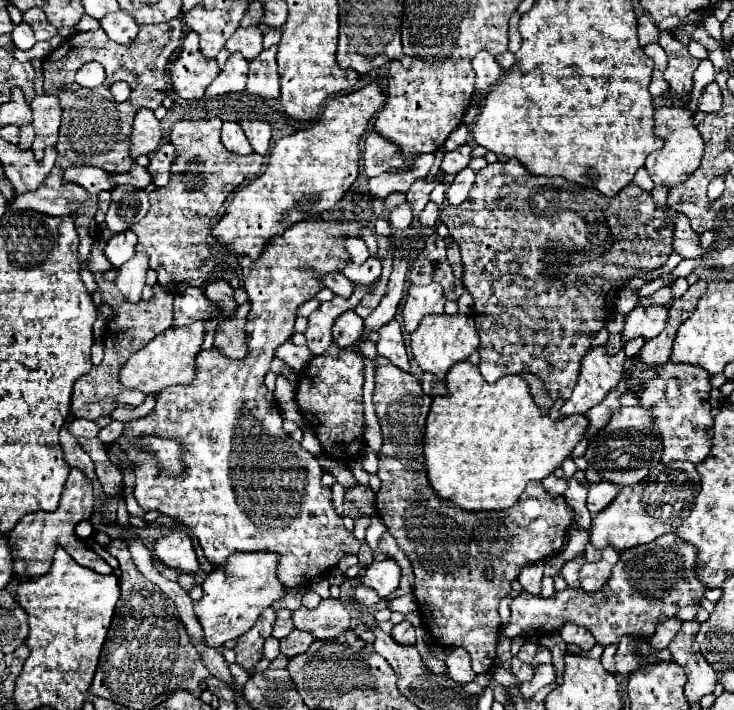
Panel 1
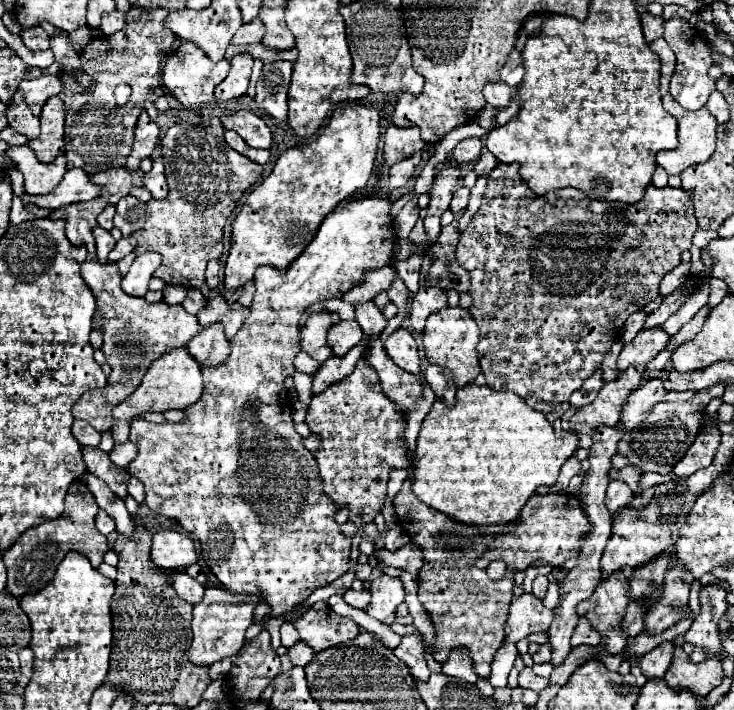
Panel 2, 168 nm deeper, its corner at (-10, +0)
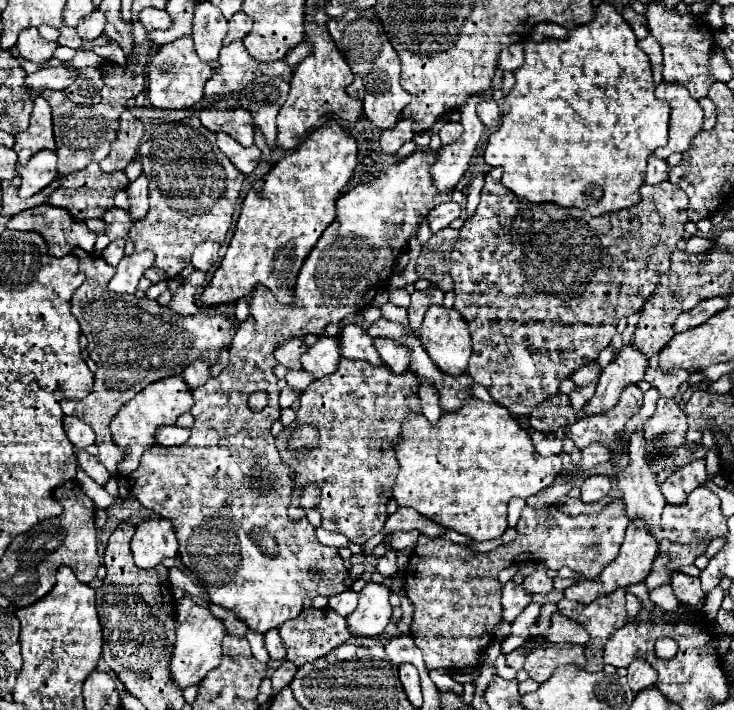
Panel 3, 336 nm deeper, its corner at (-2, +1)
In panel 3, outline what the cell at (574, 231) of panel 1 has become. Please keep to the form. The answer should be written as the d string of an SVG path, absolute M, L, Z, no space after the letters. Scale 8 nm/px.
M492 168L490 172L486 172L484 176L484 188L482 188L482 196L480 196L480 204L478 210L472 218L466 218L462 230L460 230L460 240L456 242L456 248L450 254L450 266L452 266L452 278L454 278L454 308L464 316L466 324L468 324L468 332L472 338L472 358L468 364L468 372L472 372L472 380L476 380L478 384L482 384L484 388L488 388L490 396L494 398L494 402L498 402L500 406L508 408L514 414L524 414L528 416L536 404L544 402L548 396L558 392L558 386L564 378L570 378L570 374L590 362L594 362L600 354L600 350L604 350L612 336L616 334L616 324L620 318L630 316L634 312L638 312L646 300L646 296L652 292L652 288L656 286L656 280L660 280L660 276L666 272L668 268L668 258L672 256L672 252L676 250L678 240L684 236L684 224L688 222L686 210L688 210L688 196L684 194L684 190L680 190L676 184L672 182L664 182L664 184L644 184L642 186L642 202L620 210L620 212L612 212L608 216L590 216L590 212L580 212L578 208L560 208L554 204L528 204L526 200L520 200L516 194L508 192L502 184L500 184L502 172L500 168Z

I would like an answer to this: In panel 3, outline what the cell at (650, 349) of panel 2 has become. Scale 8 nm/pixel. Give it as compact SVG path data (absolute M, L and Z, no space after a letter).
M632 346L622 348L620 356L600 374L596 394L586 402L582 412L586 416L594 416L612 410L628 384L638 384L640 380L644 380L646 368L648 358L642 352L636 352L636 348Z

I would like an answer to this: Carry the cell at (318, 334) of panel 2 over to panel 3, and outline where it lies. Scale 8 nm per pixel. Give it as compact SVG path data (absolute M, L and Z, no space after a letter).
M284 342L282 346L276 348L274 358L286 366L288 370L298 370L300 368L300 356L306 352L306 344L304 342Z

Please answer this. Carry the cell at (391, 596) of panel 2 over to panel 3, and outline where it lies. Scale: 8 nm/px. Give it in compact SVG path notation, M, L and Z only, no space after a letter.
M368 582L358 594L356 610L346 618L346 626L352 636L376 638L384 632L392 618L392 606L388 602L390 590L384 584Z

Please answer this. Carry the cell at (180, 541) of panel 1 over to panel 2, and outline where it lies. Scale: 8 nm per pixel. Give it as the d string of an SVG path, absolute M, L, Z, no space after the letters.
M162 531L152 537L150 559L160 569L182 569L196 563L196 547L186 533Z

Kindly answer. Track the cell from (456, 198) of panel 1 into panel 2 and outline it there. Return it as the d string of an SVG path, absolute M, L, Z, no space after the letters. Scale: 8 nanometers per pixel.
M464 185L456 187L456 191L454 191L454 197L452 197L452 203L450 203L450 209L452 209L454 213L458 213L458 211L466 209L466 205L468 205L468 199L470 199L470 189L468 189L468 187L464 187Z

